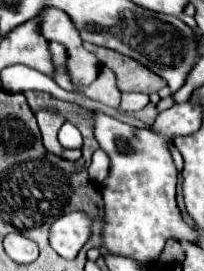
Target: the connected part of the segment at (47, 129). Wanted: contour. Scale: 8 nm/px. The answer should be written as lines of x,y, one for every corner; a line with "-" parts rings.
41,109
35,113
35,117
41,132
43,135
43,145
47,151
67,159
67,161
77,161
81,159
81,151
79,149
65,149
61,147
61,143
57,141
57,131
59,127
65,123
65,119
55,113
52,109

